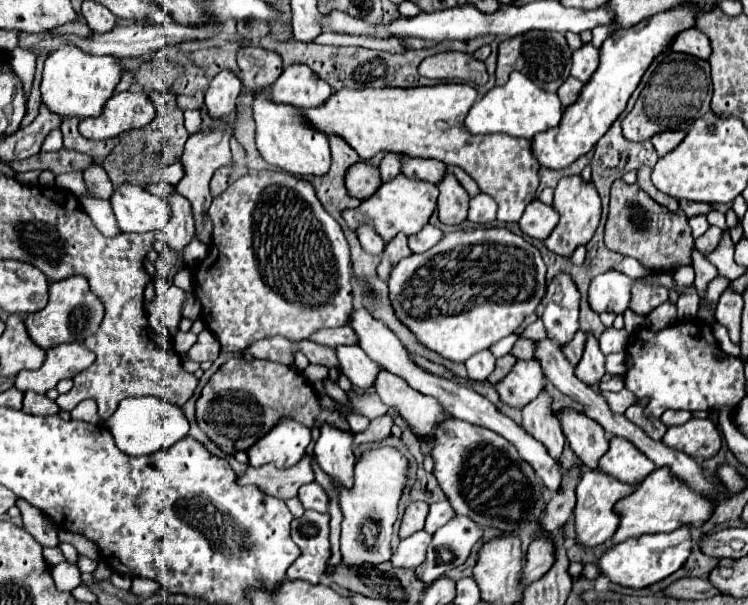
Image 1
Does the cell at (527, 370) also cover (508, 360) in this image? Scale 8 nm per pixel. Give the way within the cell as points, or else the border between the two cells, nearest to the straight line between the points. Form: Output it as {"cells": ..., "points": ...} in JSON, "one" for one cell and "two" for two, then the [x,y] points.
{"cells":"two","points":[[495,384],[502,381],[502,379],[504,379],[504,377],[508,375],[508,373],[512,370],[512,367],[516,364],[517,358]]}

